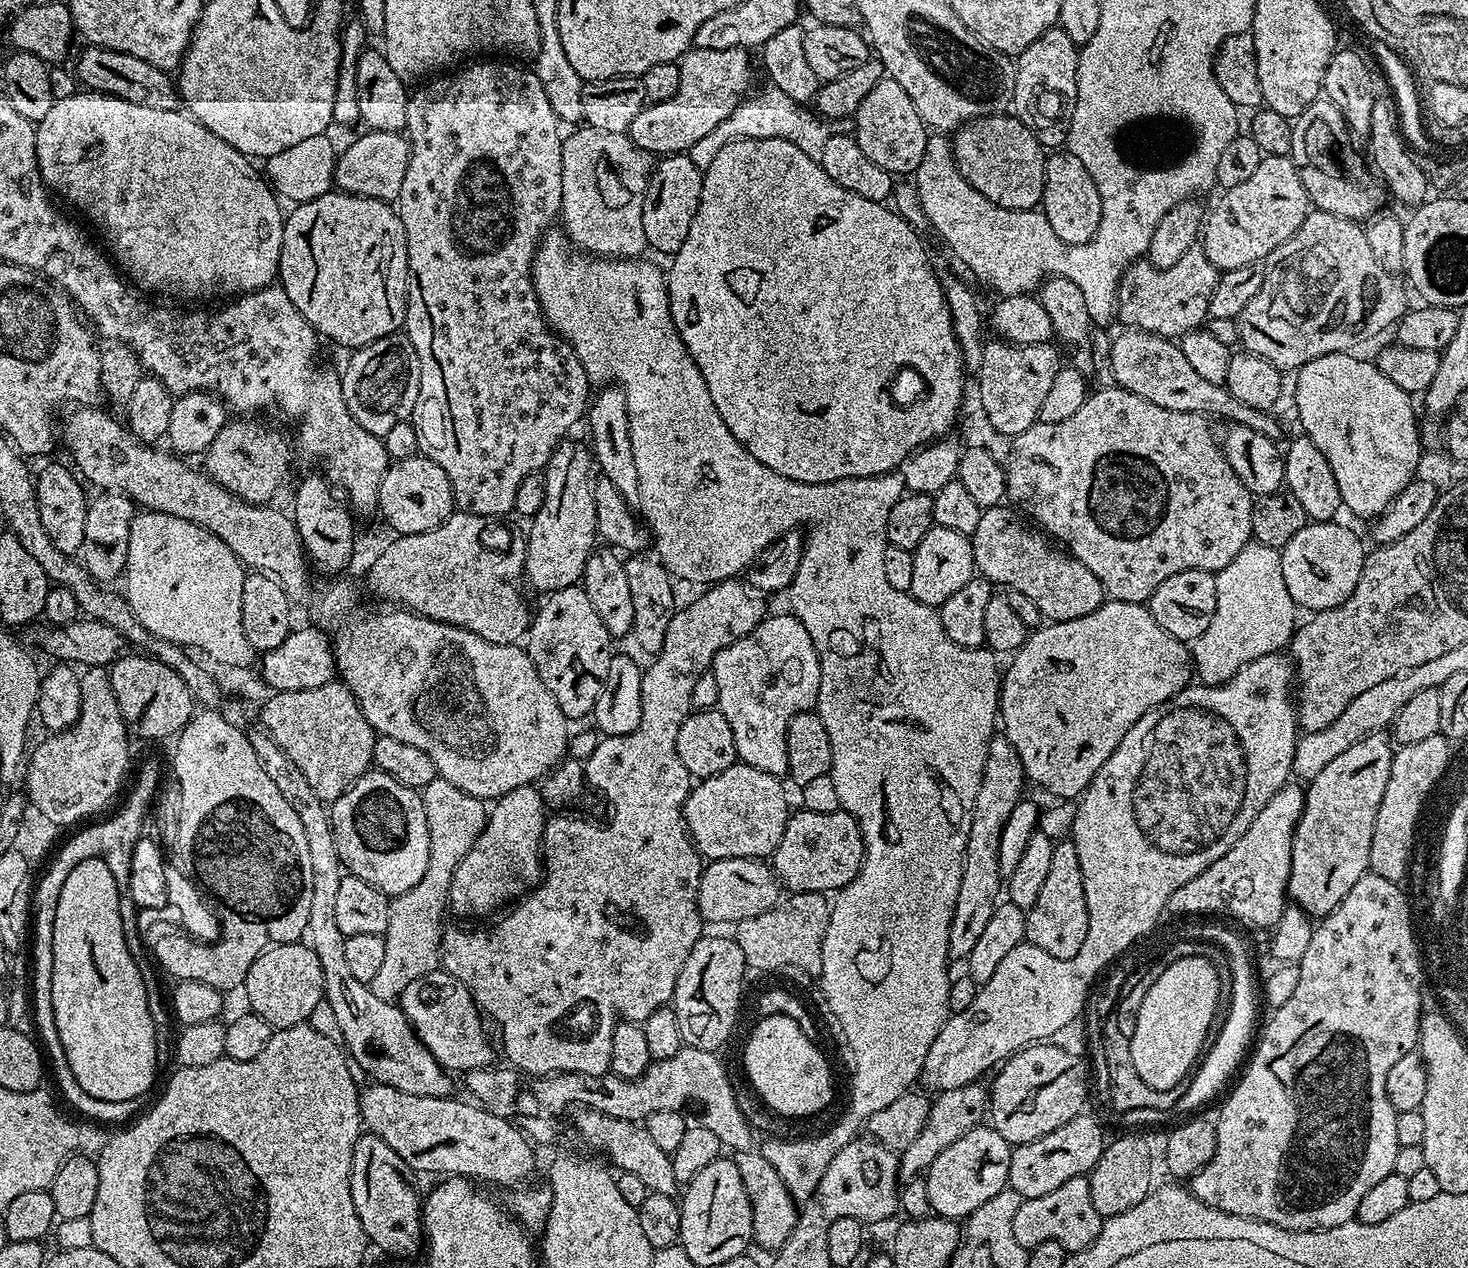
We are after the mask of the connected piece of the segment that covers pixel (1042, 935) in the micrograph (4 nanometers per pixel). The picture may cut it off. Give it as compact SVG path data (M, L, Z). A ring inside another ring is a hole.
M1071 838L1055 841L1054 859L1050 862L1050 874L1038 894L1038 902L1027 909L1024 921L1024 939L1056 958L1074 958L1082 950L1088 933L1088 906L1086 890L1082 882L1082 866L1078 864L1078 850Z

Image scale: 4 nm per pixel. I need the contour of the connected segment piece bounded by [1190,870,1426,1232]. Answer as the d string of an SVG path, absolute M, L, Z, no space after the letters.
M1369 870L1362 878L1358 878L1358 882L1354 882L1354 886L1350 886L1350 894L1342 898L1337 908L1313 927L1310 946L1298 963L1298 987L1294 989L1294 995L1286 1001L1286 1006L1271 1013L1272 1017L1269 1018L1264 1033L1259 1033L1239 1073L1240 1081L1231 1085L1232 1093L1221 1106L1220 1117L1215 1117L1214 1158L1210 1158L1204 1169L1191 1177L1192 1195L1206 1202L1206 1206L1214 1206L1214 1210L1222 1210L1226 1214L1238 1214L1242 1218L1266 1222L1270 1226L1282 1226L1282 1230L1291 1232L1330 1230L1334 1226L1342 1226L1355 1220L1358 1202L1362 1202L1362 1197L1380 1179L1394 1172L1394 1157L1398 1155L1400 1143L1396 1127L1397 1113L1394 1106L1390 1106L1390 1098L1386 1094L1386 1077L1390 1075L1394 1062L1398 1062L1402 1054L1413 1052L1420 1043L1420 983L1425 983L1426 980L1426 972L1422 967L1422 948L1414 931L1413 908L1405 889L1400 887L1397 881L1387 880Z

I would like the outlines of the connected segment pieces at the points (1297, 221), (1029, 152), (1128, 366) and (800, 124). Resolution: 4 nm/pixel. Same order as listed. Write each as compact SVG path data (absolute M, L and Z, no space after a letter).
M1264 156L1258 170L1246 182L1227 189L1223 195L1203 221L1202 247L1212 265L1225 272L1267 260L1275 248L1302 226L1310 211L1308 191L1288 156Z
M997 114L972 120L955 129L951 141L962 178L966 178L966 182L974 186L982 198L990 198L992 204L1009 213L1024 212L1043 201L1046 152L1015 114Z
M1128 328L1113 342L1108 352L1108 364L1116 379L1113 381L1119 387L1130 394L1138 394L1138 398L1146 398L1146 402L1154 402L1154 406L1162 406L1162 410L1178 410L1209 418L1221 416L1228 424L1250 426L1250 430L1258 430L1258 434L1266 434L1266 438L1275 441L1281 439L1280 424L1272 417L1271 411L1254 410L1254 406L1238 402L1238 398L1234 398L1224 384L1206 382L1206 378L1201 378L1194 366L1190 366L1175 339Z
M766 84L764 88L757 90L751 91L729 118L723 119L718 126L710 130L709 134L700 138L688 149L686 154L701 171L709 168L710 162L726 142L746 138L782 138L784 141L792 142L807 157L820 159L822 146L834 132L833 128L830 128L831 123L813 109L794 102L782 90L771 84Z

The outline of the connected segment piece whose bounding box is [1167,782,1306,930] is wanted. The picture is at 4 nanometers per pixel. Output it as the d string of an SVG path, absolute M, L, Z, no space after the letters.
M1295 783L1285 784L1278 790L1278 794L1274 794L1274 798L1270 798L1270 802L1266 802L1266 806L1262 806L1262 810L1258 810L1258 818L1250 822L1250 830L1246 830L1246 834L1242 834L1242 838L1238 838L1238 842L1234 842L1234 846L1230 846L1230 850L1222 854L1218 862L1214 862L1214 866L1202 870L1198 878L1186 882L1182 890L1174 890L1174 894L1170 894L1170 902L1167 906L1169 913L1208 912L1221 904L1222 907L1229 908L1238 919L1245 920L1248 924L1257 924L1258 927L1268 928L1268 930L1275 929L1286 907L1292 861L1292 839L1304 809L1306 795L1305 789L1299 783L1296 783L1297 785Z

